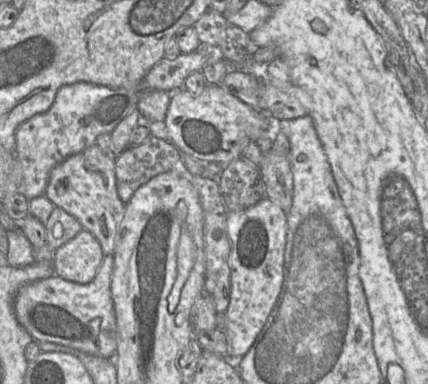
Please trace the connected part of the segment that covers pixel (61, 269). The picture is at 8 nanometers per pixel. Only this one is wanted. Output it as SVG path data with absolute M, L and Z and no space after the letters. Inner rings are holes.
M83 229L56 249L53 260L55 274L67 281L88 284L95 278L104 256L98 240Z

